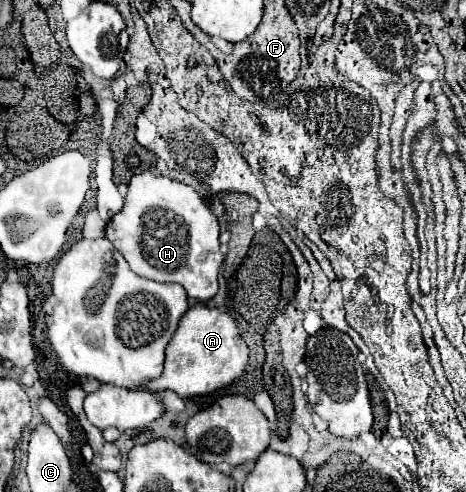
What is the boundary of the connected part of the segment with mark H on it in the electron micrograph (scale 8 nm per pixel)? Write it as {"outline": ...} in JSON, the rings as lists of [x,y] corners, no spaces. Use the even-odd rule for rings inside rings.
{"outline":[[[149,171],[133,175],[129,181],[129,193],[125,197],[125,205],[119,213],[115,213],[109,219],[105,237],[125,257],[125,261],[137,275],[161,283],[169,281],[179,283],[183,285],[189,297],[195,297],[201,303],[215,297],[217,275],[223,263],[223,255],[219,251],[219,223],[193,187],[173,181],[169,177],[153,177]]]}

